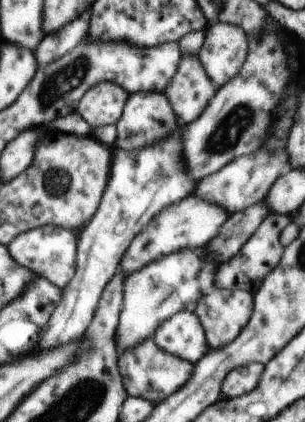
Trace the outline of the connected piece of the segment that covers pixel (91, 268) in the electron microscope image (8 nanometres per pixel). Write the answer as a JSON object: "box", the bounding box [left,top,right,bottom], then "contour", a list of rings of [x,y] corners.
{"box":[36,130,198,352],"contour":[[[179,130],[167,142],[153,148],[131,152],[115,150],[113,147],[113,154],[115,170],[110,172],[111,190],[106,190],[107,198],[103,198],[103,206],[99,206],[95,222],[92,220],[79,234],[74,279],[63,289],[62,301],[54,311],[55,318],[51,318],[51,326],[43,330],[43,340],[36,347],[36,352],[45,352],[49,348],[57,350],[61,344],[83,336],[93,320],[97,302],[101,301],[99,298],[117,272],[121,256],[125,254],[131,240],[137,237],[135,234],[139,234],[157,212],[173,202],[183,200],[183,196],[189,196],[193,188],[198,188],[183,170]]]}

